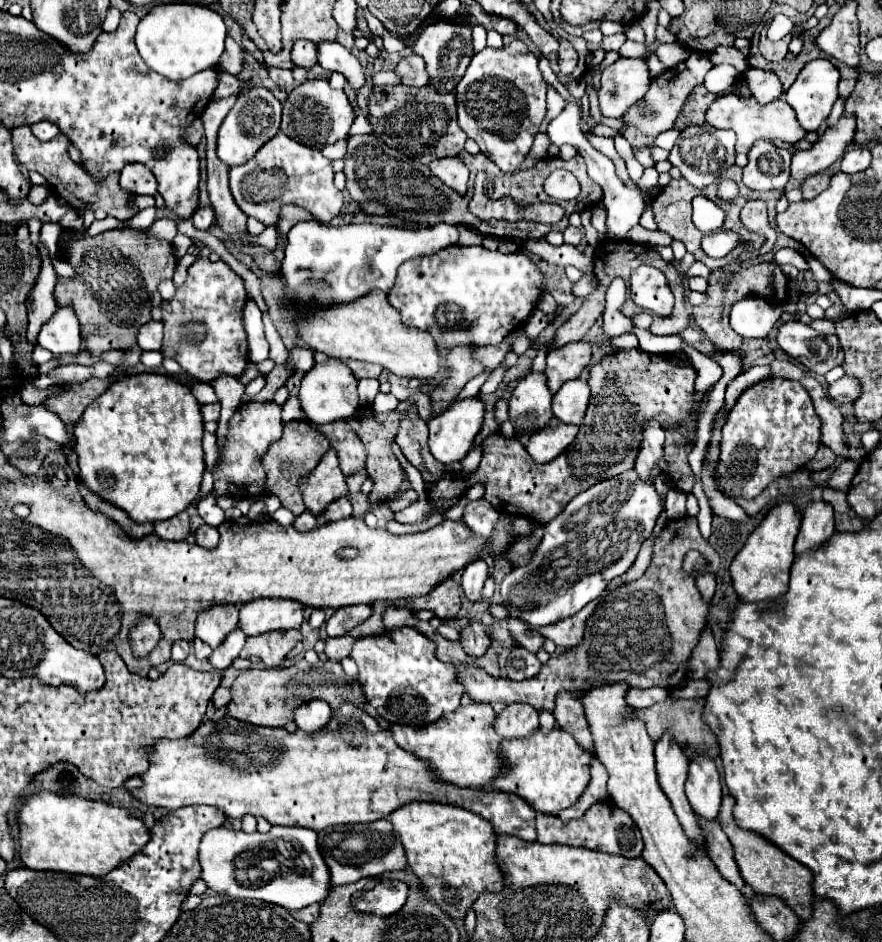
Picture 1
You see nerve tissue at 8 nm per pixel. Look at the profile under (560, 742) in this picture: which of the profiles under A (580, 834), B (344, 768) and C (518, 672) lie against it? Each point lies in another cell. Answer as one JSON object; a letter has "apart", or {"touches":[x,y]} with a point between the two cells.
{"A":{"touches":[547,813]},"B":{"touches":[514,793]},"C":"apart"}

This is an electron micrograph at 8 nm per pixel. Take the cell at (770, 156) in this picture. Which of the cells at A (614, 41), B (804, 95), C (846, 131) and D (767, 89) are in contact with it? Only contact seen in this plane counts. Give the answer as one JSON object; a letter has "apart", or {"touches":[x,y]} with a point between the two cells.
{"A":"apart","B":"apart","C":{"touches":[789,166]},"D":"apart"}

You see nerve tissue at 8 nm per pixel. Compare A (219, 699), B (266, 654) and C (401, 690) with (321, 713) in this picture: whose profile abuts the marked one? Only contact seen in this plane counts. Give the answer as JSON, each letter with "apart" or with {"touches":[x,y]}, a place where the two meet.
{"A":"apart","B":"apart","C":"apart"}

